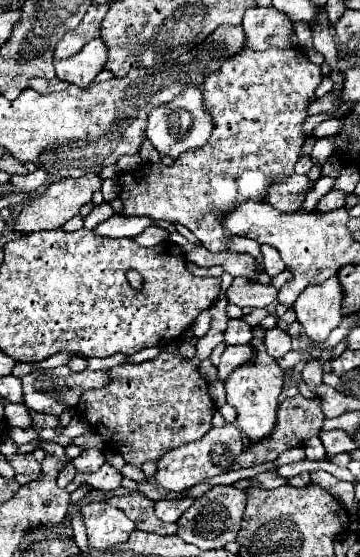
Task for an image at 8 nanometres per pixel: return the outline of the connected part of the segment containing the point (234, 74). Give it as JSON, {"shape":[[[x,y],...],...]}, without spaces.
{"shape":[[[270,48],[266,52],[242,50],[234,58],[228,58],[220,70],[212,72],[204,80],[204,106],[214,122],[214,130],[206,146],[198,150],[188,150],[182,158],[176,158],[172,166],[162,162],[142,164],[134,172],[124,172],[118,176],[122,216],[150,216],[154,220],[166,220],[172,224],[186,226],[202,244],[212,252],[220,250],[238,250],[248,252],[256,258],[258,268],[262,266],[260,244],[248,238],[230,236],[222,228],[222,216],[226,210],[246,202],[262,202],[268,190],[268,182],[274,178],[286,178],[294,174],[294,164],[300,158],[300,148],[306,140],[302,122],[308,116],[308,100],[314,96],[318,84],[322,82],[320,66],[308,60],[308,54],[302,48]]]}

